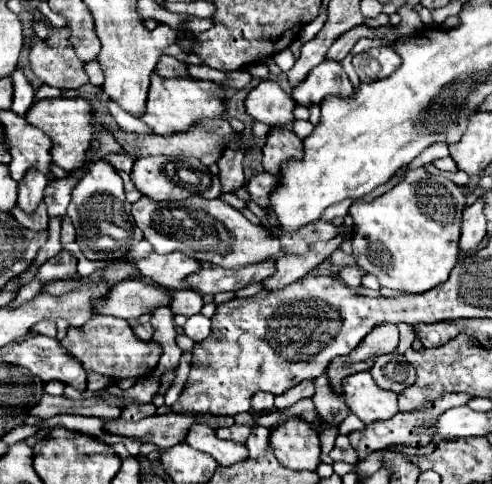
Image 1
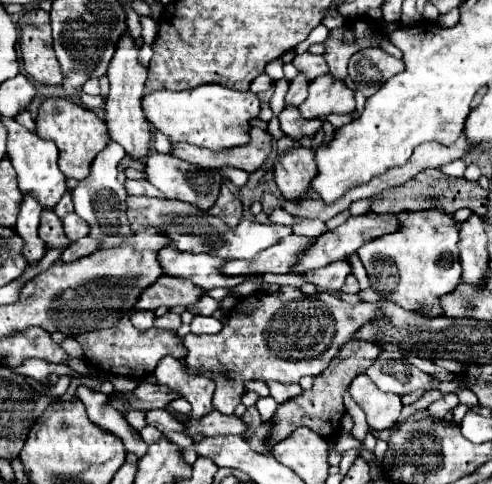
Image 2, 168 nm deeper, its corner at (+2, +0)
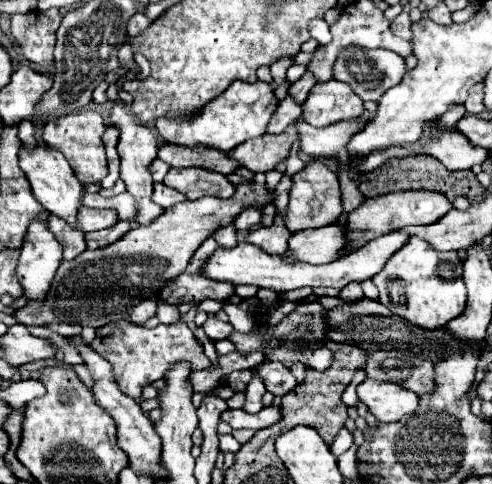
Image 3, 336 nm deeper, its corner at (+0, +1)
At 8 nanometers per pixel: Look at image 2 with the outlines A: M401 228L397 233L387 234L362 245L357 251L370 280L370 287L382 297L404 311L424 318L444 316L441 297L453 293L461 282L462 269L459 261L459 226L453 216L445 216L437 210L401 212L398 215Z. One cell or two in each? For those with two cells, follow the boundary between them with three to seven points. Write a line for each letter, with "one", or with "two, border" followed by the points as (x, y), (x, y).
A: one

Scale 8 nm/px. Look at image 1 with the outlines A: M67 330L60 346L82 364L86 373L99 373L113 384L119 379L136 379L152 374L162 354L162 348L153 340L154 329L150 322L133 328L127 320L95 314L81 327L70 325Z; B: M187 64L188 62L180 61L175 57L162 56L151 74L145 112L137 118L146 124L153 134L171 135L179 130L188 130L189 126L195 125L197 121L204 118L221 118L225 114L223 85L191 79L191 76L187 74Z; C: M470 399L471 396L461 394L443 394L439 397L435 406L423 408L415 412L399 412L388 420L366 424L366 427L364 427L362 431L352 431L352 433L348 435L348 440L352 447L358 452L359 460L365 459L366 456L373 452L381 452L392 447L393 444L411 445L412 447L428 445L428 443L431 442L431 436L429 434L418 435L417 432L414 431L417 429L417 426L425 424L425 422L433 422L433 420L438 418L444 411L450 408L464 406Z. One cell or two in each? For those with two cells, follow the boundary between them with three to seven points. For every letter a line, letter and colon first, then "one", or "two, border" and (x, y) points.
A: two, border (133, 328), (132, 332), (137, 338), (145, 341), (152, 340)
B: two, border (155, 69), (160, 75), (165, 77), (187, 75)
C: one

